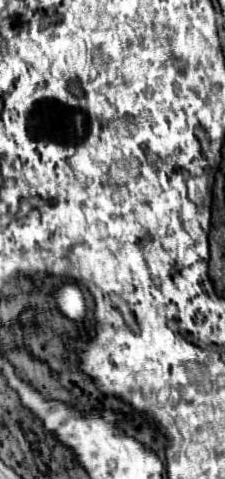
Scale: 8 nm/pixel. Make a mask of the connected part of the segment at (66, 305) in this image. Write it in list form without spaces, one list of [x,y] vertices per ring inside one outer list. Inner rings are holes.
[[[68,283],[56,289],[56,303],[58,309],[78,325],[84,325],[84,313],[86,313],[86,301],[78,285]]]

